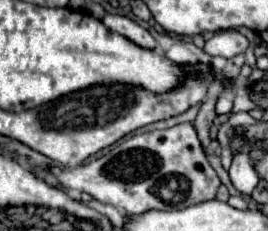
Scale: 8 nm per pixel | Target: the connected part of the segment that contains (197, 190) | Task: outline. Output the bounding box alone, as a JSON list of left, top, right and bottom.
[52,122,220,214]

